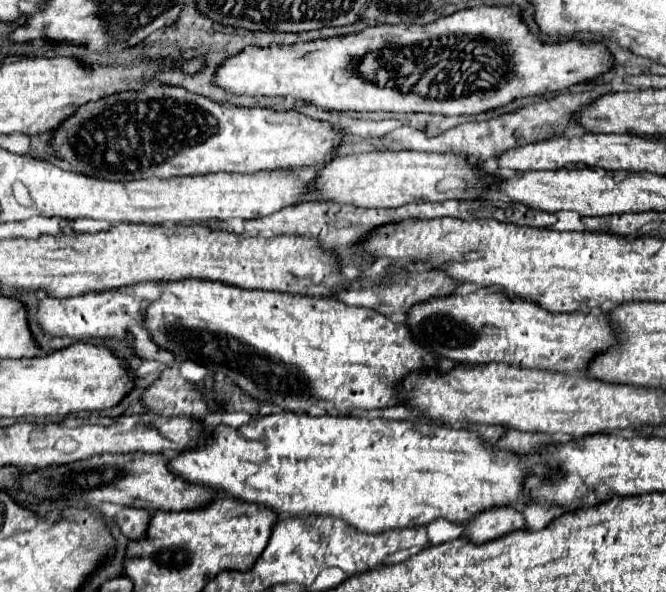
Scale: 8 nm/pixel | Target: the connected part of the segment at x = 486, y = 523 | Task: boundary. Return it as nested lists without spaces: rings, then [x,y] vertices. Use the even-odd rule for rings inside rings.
[[[493,508],[487,512],[481,512],[467,524],[467,534],[471,542],[491,542],[497,540],[513,530],[527,528],[525,518],[515,508]]]

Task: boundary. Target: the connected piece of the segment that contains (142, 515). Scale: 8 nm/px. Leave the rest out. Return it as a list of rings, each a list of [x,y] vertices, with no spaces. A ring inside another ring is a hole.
[[[123,508],[119,514],[113,516],[115,524],[119,526],[121,534],[129,540],[139,540],[145,536],[145,528],[149,528],[151,514],[147,510],[137,510],[137,508]]]

